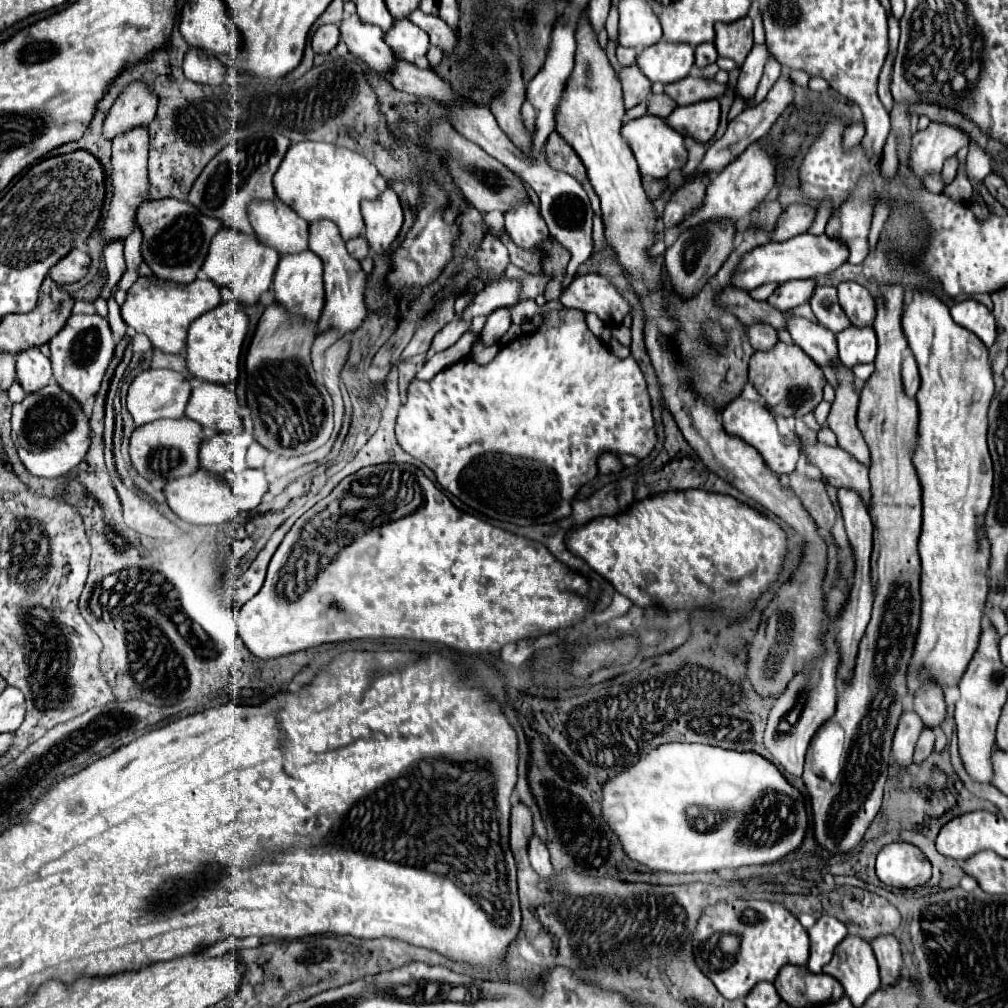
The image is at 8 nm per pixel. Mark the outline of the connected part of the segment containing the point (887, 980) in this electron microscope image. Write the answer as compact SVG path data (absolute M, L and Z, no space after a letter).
M882 936L870 942L870 946L880 966L882 986L894 986L902 970L902 950L900 950L898 940L894 936Z

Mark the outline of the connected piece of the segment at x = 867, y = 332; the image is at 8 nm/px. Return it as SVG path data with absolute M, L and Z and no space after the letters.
M850 326L836 334L836 338L838 338L838 358L844 366L852 368L856 364L874 362L878 348L874 328Z

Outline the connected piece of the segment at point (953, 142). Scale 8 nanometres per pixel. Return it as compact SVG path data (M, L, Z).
M930 122L926 130L912 136L910 168L922 180L926 174L942 170L946 158L954 156L960 148L968 146L968 134L952 124Z

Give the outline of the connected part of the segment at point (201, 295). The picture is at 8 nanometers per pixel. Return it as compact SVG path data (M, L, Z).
M140 276L128 290L128 298L122 304L122 318L136 332L142 332L150 338L154 348L166 354L178 354L186 346L188 326L202 316L204 312L220 304L218 286L212 280L194 280L190 284L166 282L156 276Z

